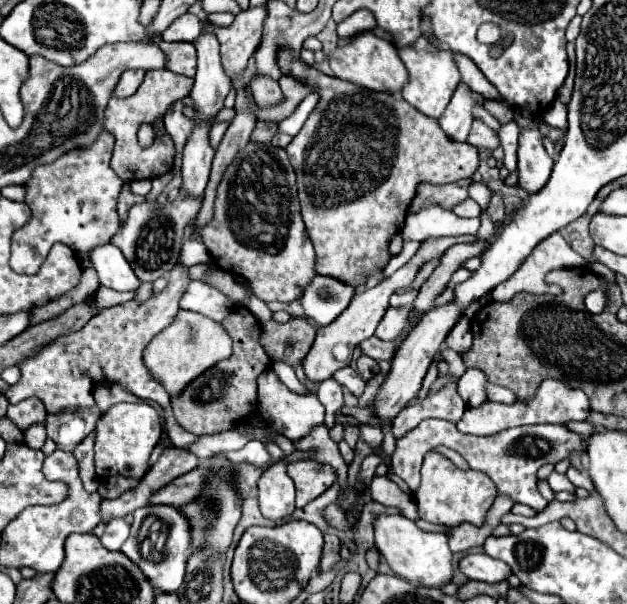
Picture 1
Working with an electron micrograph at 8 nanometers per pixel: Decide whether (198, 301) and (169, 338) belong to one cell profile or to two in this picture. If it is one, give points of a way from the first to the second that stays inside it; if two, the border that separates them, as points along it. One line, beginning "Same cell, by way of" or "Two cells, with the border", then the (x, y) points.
Two cells, with the border (180, 309), (190, 310), (191, 312), (198, 312), (199, 314), (202, 314), (203, 316), (210, 318), (211, 320), (216, 320), (217, 322), (222, 323)

